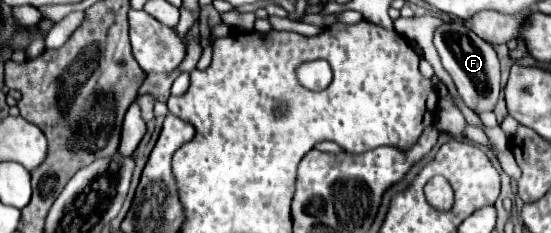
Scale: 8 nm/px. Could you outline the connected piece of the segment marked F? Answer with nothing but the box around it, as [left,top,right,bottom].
[434,22,500,114]

